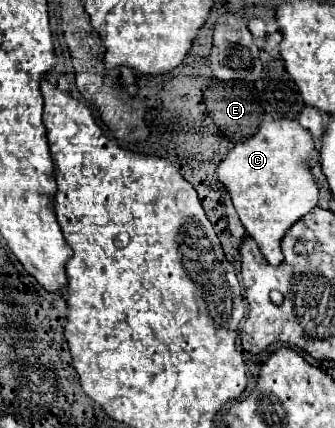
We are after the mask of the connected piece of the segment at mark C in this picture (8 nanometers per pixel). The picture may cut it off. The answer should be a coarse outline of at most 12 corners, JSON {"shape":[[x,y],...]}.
{"shape":[[298,121],[260,123],[216,169],[270,265],[318,205]]}

